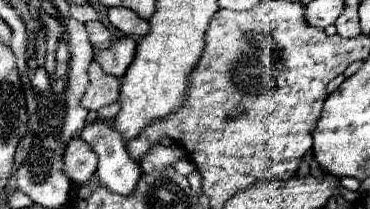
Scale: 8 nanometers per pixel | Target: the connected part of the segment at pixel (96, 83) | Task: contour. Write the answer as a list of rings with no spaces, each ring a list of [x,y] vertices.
[[[92,63],[88,73],[90,73],[90,85],[84,93],[82,105],[88,111],[98,111],[100,107],[112,105],[120,95],[120,81],[116,77],[104,73],[98,63]]]

